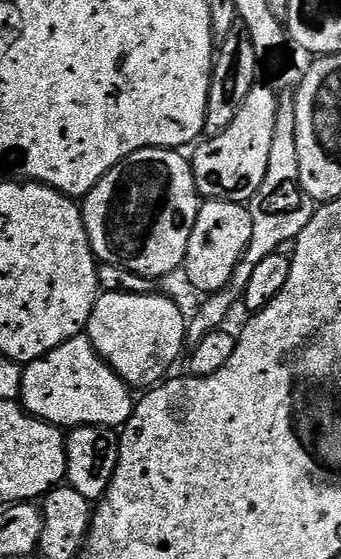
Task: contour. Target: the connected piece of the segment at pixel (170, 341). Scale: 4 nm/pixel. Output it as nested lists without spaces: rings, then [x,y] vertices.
[[[155,291],[149,293],[100,292],[93,307],[93,315],[89,315],[89,323],[85,330],[85,336],[91,340],[95,350],[103,356],[112,371],[126,385],[132,387],[138,387],[138,385],[154,387],[160,384],[172,372],[172,370],[170,371],[171,364],[179,356],[182,358],[185,353],[188,318],[186,316],[183,318],[177,302],[170,301],[167,297],[158,297],[157,293]]]

